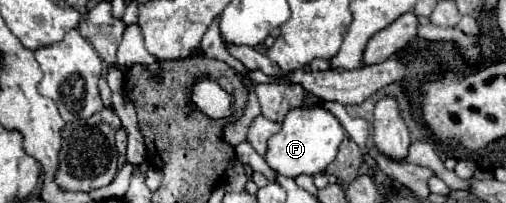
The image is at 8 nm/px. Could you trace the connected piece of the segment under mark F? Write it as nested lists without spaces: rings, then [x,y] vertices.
[[[297,107],[287,113],[281,131],[269,137],[265,161],[275,173],[285,177],[295,179],[297,175],[317,175],[323,173],[327,165],[335,159],[341,141],[343,141],[343,127],[333,113],[321,107],[309,107],[309,109]]]

